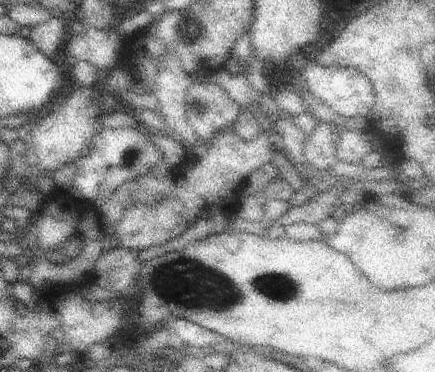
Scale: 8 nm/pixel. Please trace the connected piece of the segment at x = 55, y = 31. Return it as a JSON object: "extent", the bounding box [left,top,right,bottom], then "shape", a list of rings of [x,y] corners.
{"extent":[29,16,69,60],"shape":[[[51,16],[50,18],[47,18],[47,21],[38,23],[37,25],[32,25],[29,27],[30,29],[30,39],[33,41],[33,43],[46,55],[49,56],[50,58],[53,58],[55,60],[60,60],[57,59],[57,53],[59,53],[59,47],[61,45],[65,45],[65,41],[69,41],[69,37],[67,37],[67,33],[65,33],[65,25],[63,25],[63,21],[61,19],[55,19],[55,17]]]}

